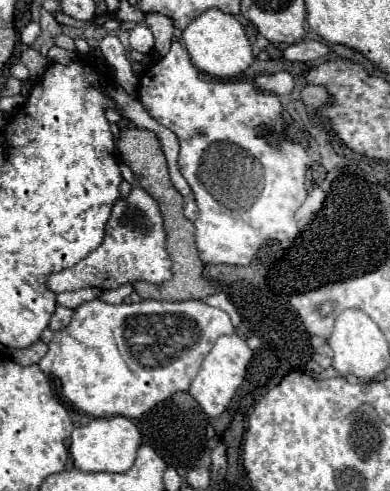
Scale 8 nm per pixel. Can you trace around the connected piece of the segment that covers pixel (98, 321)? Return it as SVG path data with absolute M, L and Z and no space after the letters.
M102 299L88 301L74 311L68 327L54 333L48 353L40 359L40 369L54 375L62 383L62 395L92 417L124 415L130 419L142 417L160 401L178 391L188 391L204 357L214 347L220 335L234 333L228 313L210 307L202 301L140 301L110 305Z

